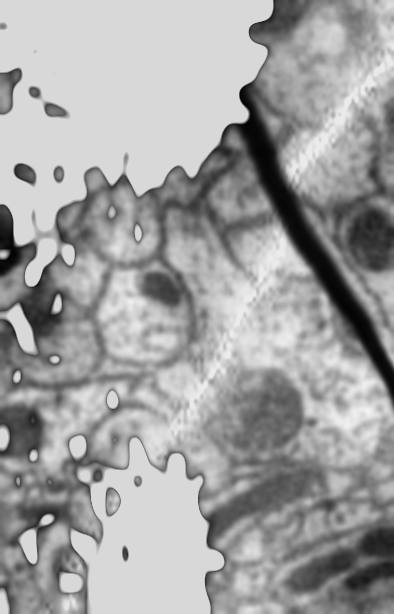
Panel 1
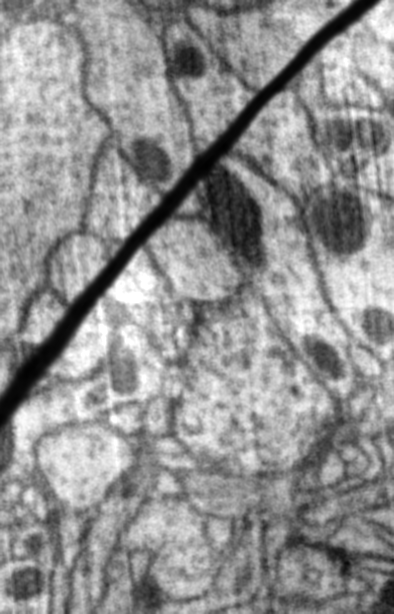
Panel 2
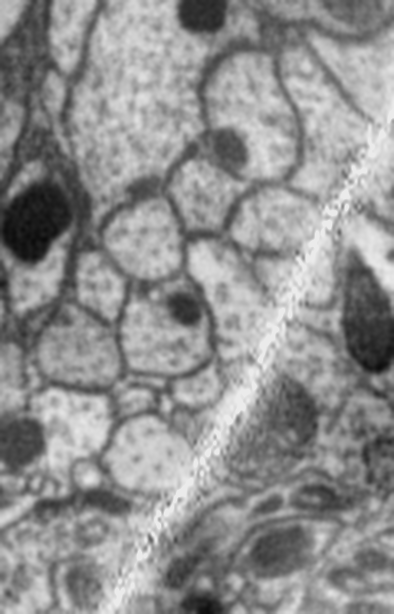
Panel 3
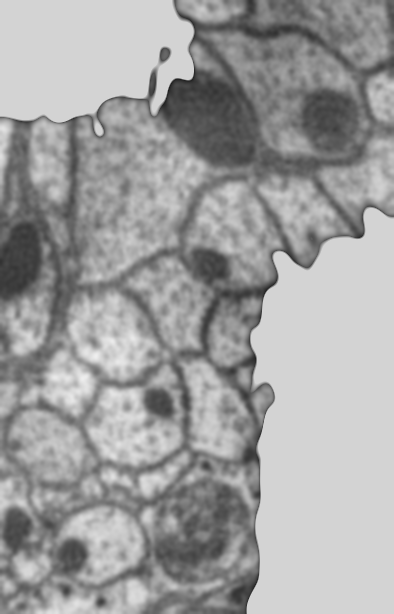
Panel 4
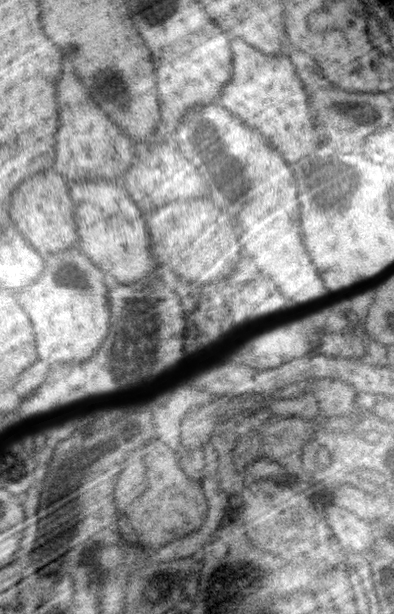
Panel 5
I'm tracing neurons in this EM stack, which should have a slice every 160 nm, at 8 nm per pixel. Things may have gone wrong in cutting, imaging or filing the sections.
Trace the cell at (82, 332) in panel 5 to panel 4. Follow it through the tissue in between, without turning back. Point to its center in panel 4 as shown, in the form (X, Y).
(137, 425)

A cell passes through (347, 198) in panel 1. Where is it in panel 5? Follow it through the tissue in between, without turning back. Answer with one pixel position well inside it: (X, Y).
(266, 93)

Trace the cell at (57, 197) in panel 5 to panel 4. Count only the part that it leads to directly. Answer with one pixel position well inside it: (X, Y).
(110, 330)

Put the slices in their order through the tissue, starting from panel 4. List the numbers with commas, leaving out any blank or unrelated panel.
4, 3, 1, 2, 5

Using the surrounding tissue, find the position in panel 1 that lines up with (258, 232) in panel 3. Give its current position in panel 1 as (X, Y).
(253, 216)

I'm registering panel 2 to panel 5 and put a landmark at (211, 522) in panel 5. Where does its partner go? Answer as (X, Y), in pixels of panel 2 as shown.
(231, 592)

